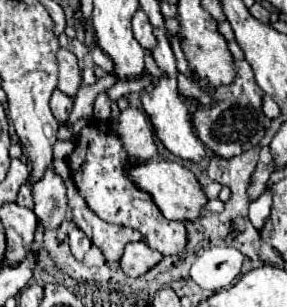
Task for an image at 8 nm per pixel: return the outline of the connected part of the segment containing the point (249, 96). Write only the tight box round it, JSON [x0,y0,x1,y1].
[194,60,266,158]

